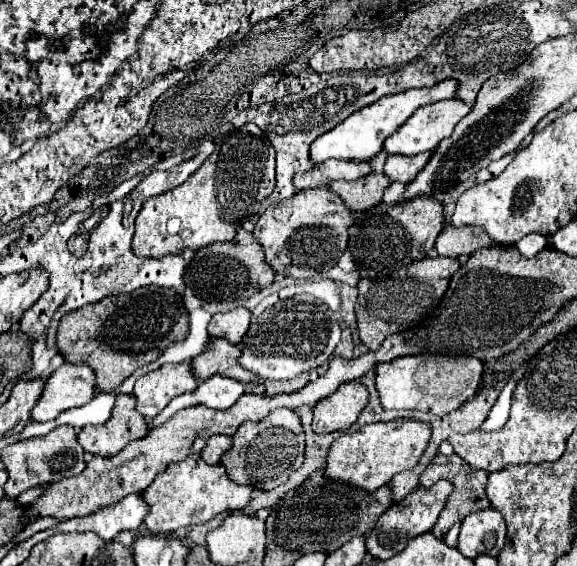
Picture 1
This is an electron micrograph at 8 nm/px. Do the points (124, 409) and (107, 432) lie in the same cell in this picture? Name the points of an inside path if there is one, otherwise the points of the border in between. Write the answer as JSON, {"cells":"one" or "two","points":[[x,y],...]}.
{"cells":"one","points":[[118,421]]}

